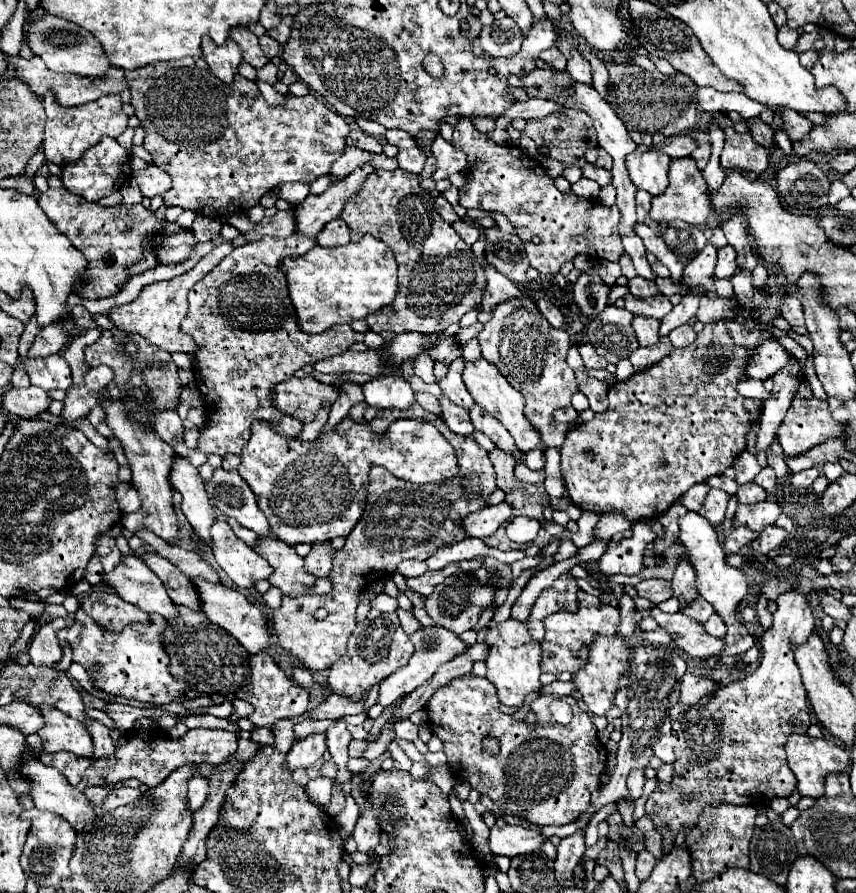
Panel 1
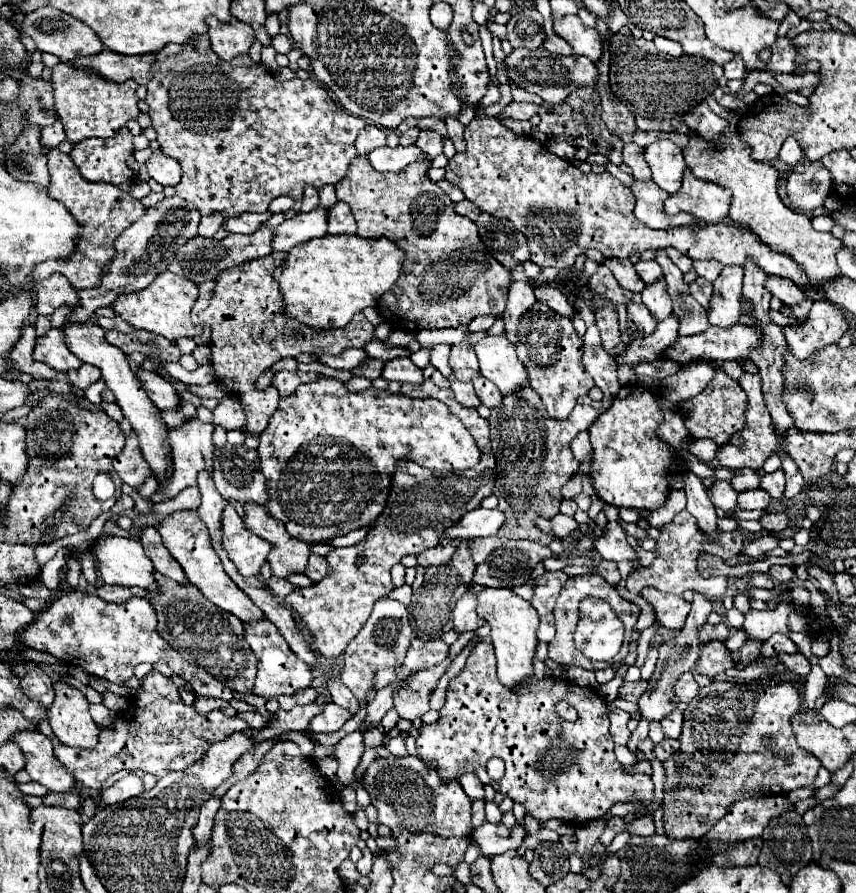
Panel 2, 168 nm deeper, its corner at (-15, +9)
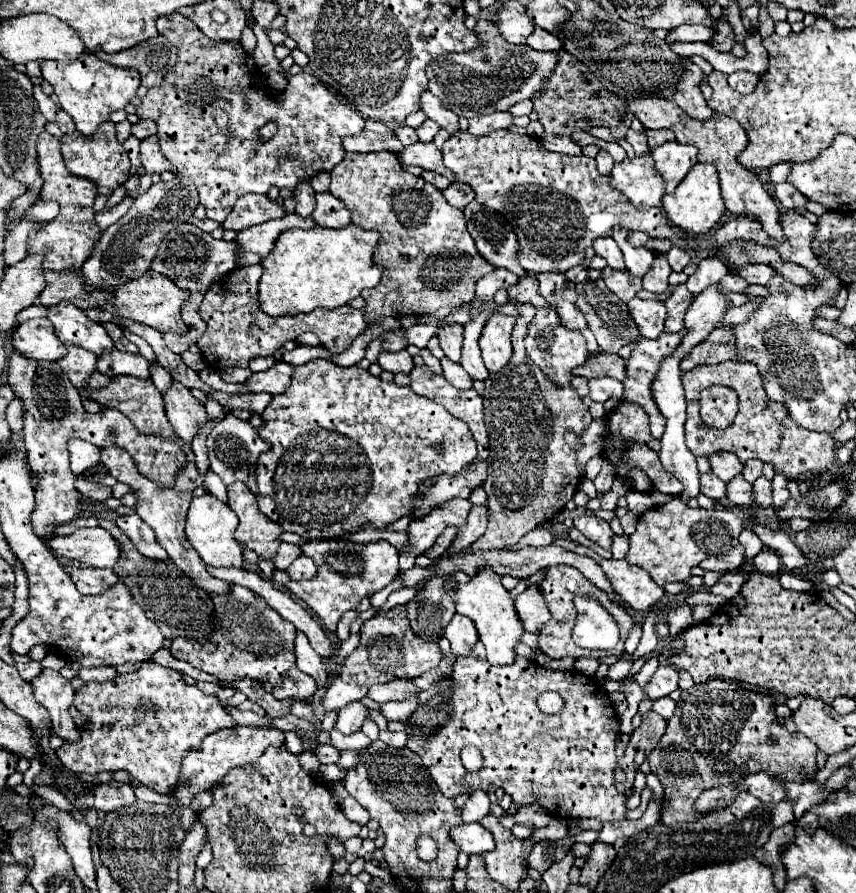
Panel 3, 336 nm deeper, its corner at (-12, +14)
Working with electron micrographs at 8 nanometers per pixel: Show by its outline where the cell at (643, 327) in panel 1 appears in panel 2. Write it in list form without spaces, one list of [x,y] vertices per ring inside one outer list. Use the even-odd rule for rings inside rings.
[[[663,279],[653,283],[653,285],[647,285],[645,291],[641,293],[641,297],[643,297],[643,303],[647,305],[647,309],[651,311],[651,315],[657,321],[663,321],[663,319],[673,315],[673,303],[669,299],[669,293],[667,293]]]

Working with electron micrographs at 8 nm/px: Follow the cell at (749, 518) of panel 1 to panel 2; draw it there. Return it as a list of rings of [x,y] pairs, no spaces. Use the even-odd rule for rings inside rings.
[[[763,489],[739,493],[739,507],[741,509],[767,509],[769,503],[771,503],[771,497],[767,497],[767,493],[763,493]]]

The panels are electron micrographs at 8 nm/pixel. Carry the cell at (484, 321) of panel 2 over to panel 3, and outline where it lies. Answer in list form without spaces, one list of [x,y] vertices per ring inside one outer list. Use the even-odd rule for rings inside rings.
[[[442,322],[442,326],[438,328],[438,340],[440,340],[440,348],[444,350],[446,358],[450,358],[452,362],[460,360],[460,352],[462,352],[464,326],[454,322],[454,324],[446,324]]]

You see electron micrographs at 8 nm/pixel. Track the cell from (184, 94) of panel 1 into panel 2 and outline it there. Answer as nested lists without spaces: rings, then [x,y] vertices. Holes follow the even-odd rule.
[[[199,37],[195,41],[189,41],[185,45],[165,45],[159,53],[159,57],[155,57],[155,65],[151,69],[151,81],[147,83],[147,105],[149,105],[149,115],[151,115],[151,121],[153,121],[153,127],[157,131],[157,141],[161,145],[161,151],[173,159],[177,159],[181,163],[181,169],[183,169],[183,177],[179,181],[179,185],[175,187],[177,189],[177,195],[183,197],[185,201],[193,203],[195,209],[199,209],[201,215],[211,215],[211,213],[223,213],[227,217],[233,217],[233,215],[239,215],[239,213],[265,213],[271,199],[275,197],[281,197],[281,195],[289,195],[293,199],[301,199],[303,195],[303,187],[309,183],[313,187],[321,187],[321,185],[327,185],[327,183],[337,183],[347,167],[351,165],[351,161],[357,157],[357,149],[355,149],[355,139],[357,139],[357,133],[367,125],[367,121],[363,121],[361,117],[355,117],[355,115],[349,115],[345,109],[341,109],[325,91],[325,87],[317,81],[317,79],[307,79],[307,81],[301,81],[301,79],[291,79],[291,81],[279,81],[275,75],[271,75],[261,63],[253,63],[247,55],[239,55],[237,59],[233,59],[231,63],[223,61],[209,45],[209,37]]]

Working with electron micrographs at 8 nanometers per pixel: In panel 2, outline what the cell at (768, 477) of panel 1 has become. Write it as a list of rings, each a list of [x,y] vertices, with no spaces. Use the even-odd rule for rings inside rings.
[[[777,469],[773,473],[765,473],[761,477],[761,489],[765,489],[773,499],[781,499],[783,489],[785,489],[785,473],[783,473],[783,469]]]

